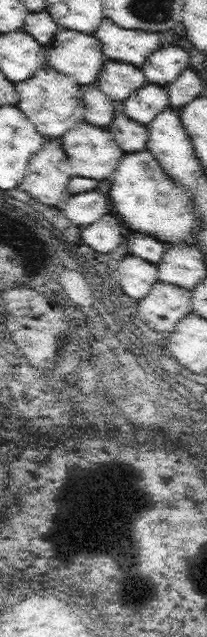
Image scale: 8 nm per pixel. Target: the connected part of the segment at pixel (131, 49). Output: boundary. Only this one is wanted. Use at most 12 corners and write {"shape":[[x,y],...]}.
{"shape":[[106,16],[93,34],[106,60],[142,66],[162,47],[159,33]]}

